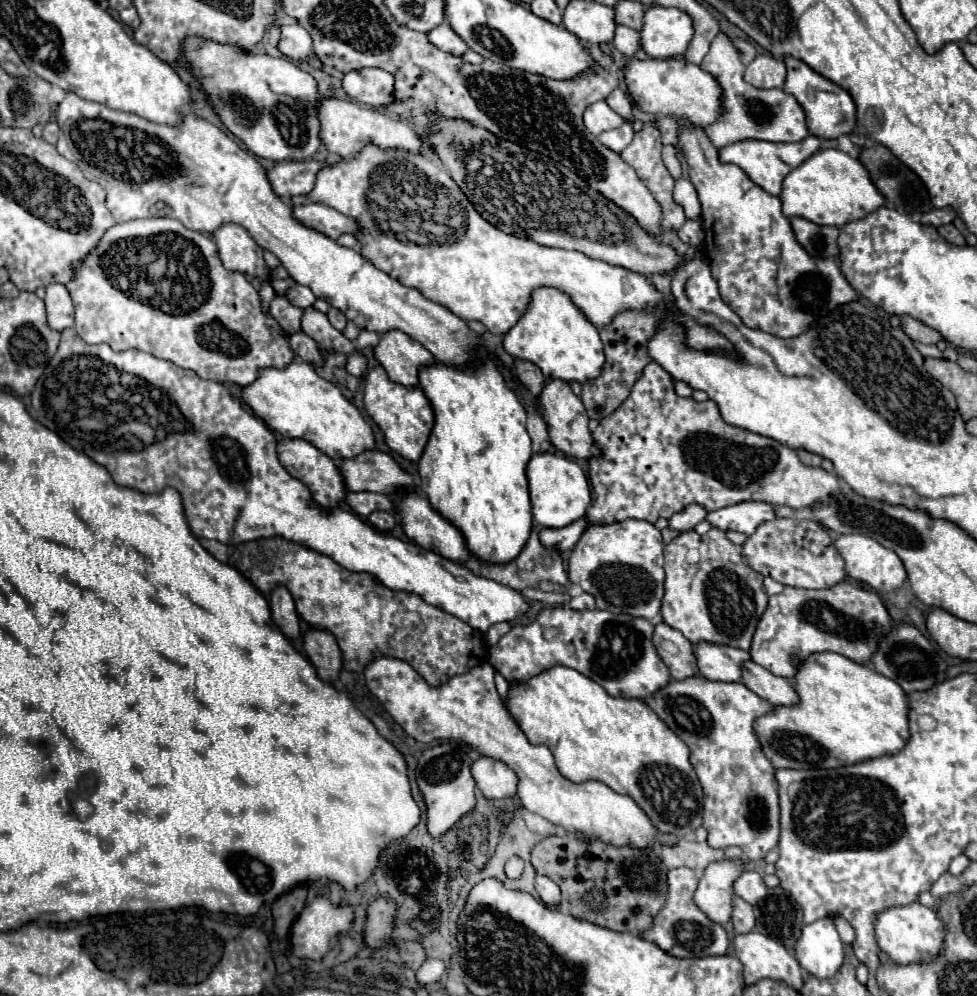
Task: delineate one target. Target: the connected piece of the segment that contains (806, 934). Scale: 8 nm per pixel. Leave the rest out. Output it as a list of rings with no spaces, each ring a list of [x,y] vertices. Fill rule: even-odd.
[[[822,918],[806,924],[794,952],[806,974],[820,980],[832,978],[844,962],[844,944],[834,928],[834,920]]]

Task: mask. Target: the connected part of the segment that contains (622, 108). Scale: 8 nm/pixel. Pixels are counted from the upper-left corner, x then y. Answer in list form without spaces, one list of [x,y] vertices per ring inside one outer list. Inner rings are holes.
[[[622,88],[612,90],[612,92],[606,96],[606,104],[608,104],[616,114],[620,114],[622,118],[632,118],[632,114],[630,114],[630,110],[632,110],[632,100],[630,100],[630,96],[628,96]]]

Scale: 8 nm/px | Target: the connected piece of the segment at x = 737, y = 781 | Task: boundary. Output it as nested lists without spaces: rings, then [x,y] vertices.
[[[686,678],[684,682],[670,680],[670,684],[658,690],[652,698],[648,698],[646,704],[690,748],[690,762],[704,788],[704,828],[708,830],[708,844],[712,848],[738,846],[744,850],[746,860],[762,860],[770,850],[778,846],[780,808],[778,808],[778,780],[774,776],[776,768],[762,752],[762,746],[754,732],[754,720],[770,714],[774,706],[756,696],[744,684],[712,682],[706,678]]]

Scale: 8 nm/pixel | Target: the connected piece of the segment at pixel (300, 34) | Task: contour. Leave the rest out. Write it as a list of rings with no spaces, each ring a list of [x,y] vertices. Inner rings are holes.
[[[300,24],[282,26],[278,50],[292,60],[308,60],[308,56],[312,54],[312,38]]]

